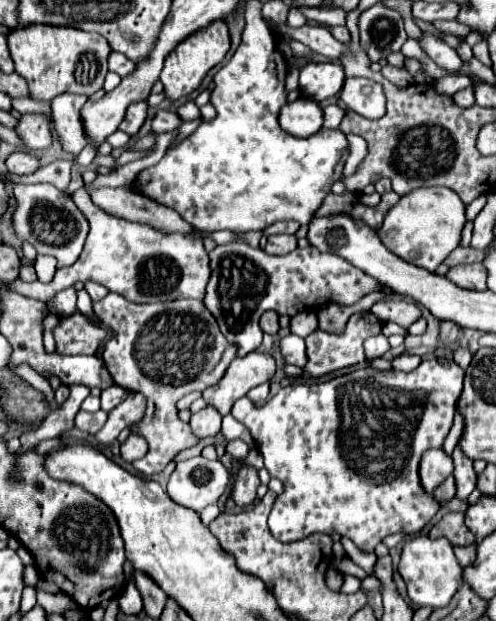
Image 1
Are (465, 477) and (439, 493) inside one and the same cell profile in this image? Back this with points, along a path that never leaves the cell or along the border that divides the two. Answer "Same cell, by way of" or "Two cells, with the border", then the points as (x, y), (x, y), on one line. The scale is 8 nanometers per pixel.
Two cells, with the border (453, 475), (453, 477), (455, 478), (457, 488), (456, 497)

